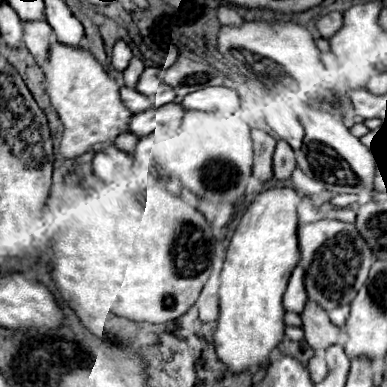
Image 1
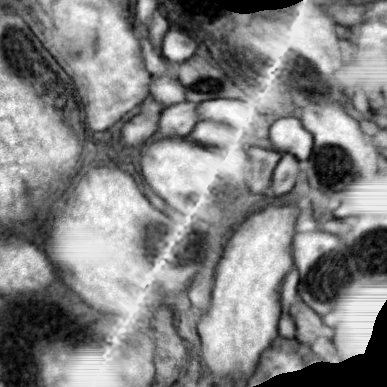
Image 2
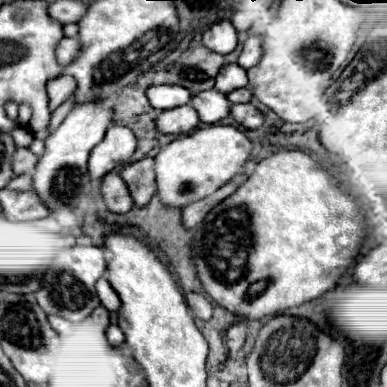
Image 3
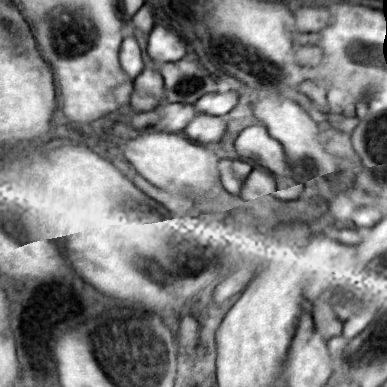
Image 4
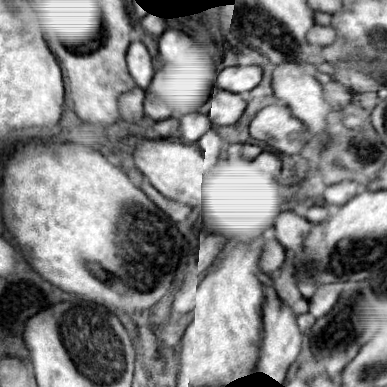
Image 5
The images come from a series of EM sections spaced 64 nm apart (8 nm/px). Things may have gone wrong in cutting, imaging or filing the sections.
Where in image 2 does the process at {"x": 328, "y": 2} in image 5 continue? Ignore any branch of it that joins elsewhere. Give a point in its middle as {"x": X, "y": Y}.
{"x": 352, "y": 15}

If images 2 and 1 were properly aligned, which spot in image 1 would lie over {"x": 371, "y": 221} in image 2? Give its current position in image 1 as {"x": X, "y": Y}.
{"x": 371, "y": 207}

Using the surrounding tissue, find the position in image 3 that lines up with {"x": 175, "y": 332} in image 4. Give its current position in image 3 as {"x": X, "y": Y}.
{"x": 246, "y": 336}

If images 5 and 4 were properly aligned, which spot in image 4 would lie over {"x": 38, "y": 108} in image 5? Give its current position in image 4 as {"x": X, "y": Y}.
{"x": 27, "y": 113}

